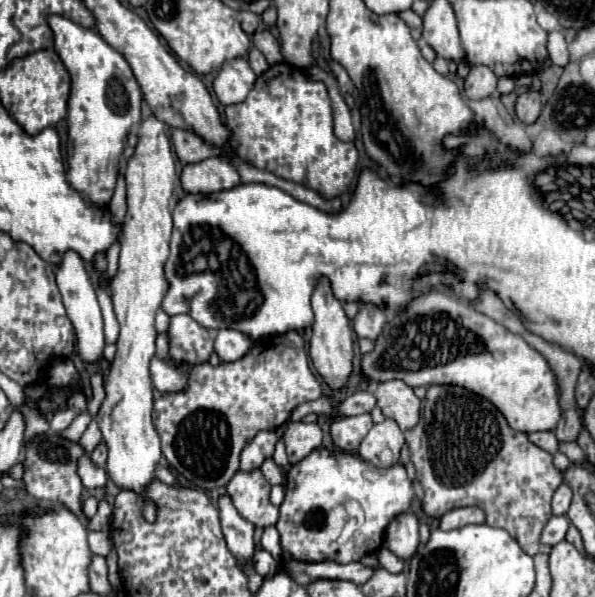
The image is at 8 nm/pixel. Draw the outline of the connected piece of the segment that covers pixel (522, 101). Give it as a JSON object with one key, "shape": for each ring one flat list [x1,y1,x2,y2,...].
{"shape":[[527,90,525,94,521,94,517,98,517,104,515,104,515,112,517,112,517,118,523,122,523,124,533,124,539,114,541,114,541,94,539,92,533,92,533,90]]}

